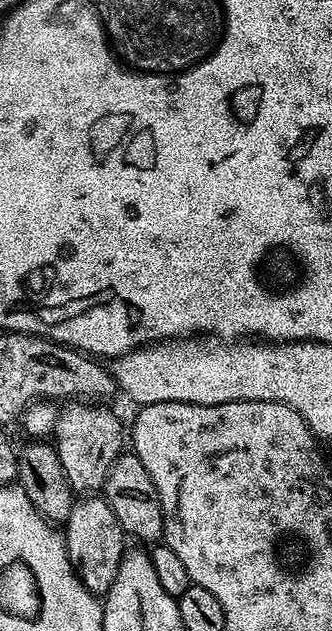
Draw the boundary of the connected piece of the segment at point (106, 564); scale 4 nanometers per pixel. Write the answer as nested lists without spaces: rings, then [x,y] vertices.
[[[83,496],[72,501],[71,511],[65,523],[65,541],[71,566],[81,584],[85,584],[85,588],[91,594],[106,596],[109,588],[113,588],[113,580],[117,580],[117,568],[121,568],[121,560],[125,553],[123,529],[117,516],[113,516],[113,508],[109,508],[106,498]]]

